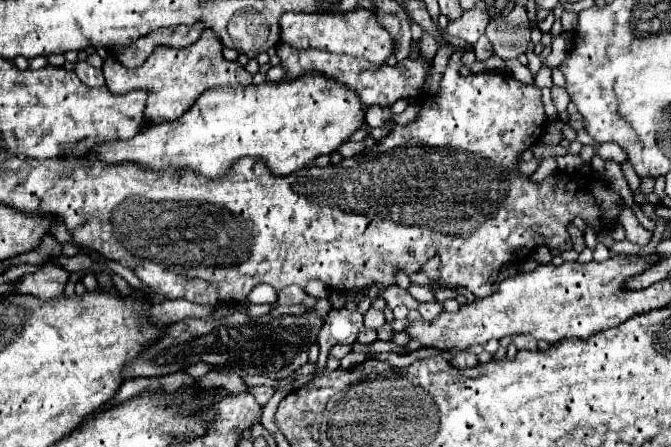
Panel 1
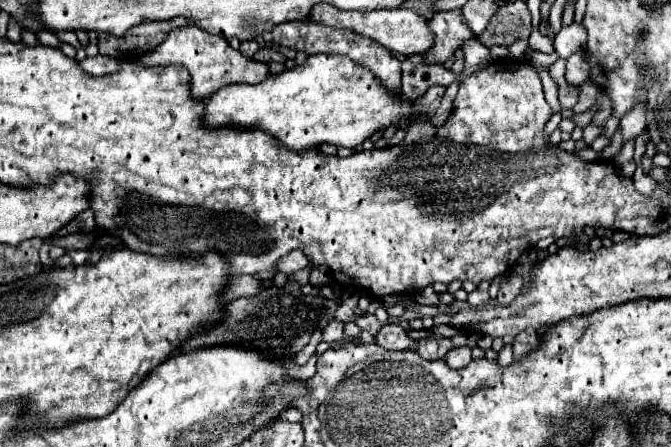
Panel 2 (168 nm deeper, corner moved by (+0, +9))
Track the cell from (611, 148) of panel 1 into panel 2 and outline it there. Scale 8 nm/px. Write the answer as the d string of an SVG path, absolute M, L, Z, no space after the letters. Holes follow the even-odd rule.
M646 97L636 101L636 105L620 119L620 129L624 139L632 139L646 129Z

